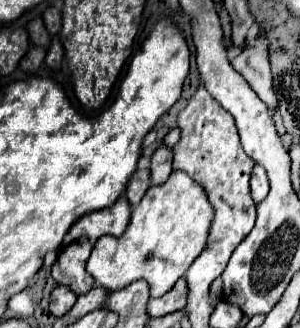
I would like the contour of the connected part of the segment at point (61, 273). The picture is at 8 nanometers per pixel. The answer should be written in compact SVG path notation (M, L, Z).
M81 237L71 245L65 245L59 251L59 257L51 271L55 283L69 287L75 295L83 295L89 289L93 289L93 277L85 271L85 263L91 255L91 249L93 243L87 237Z

